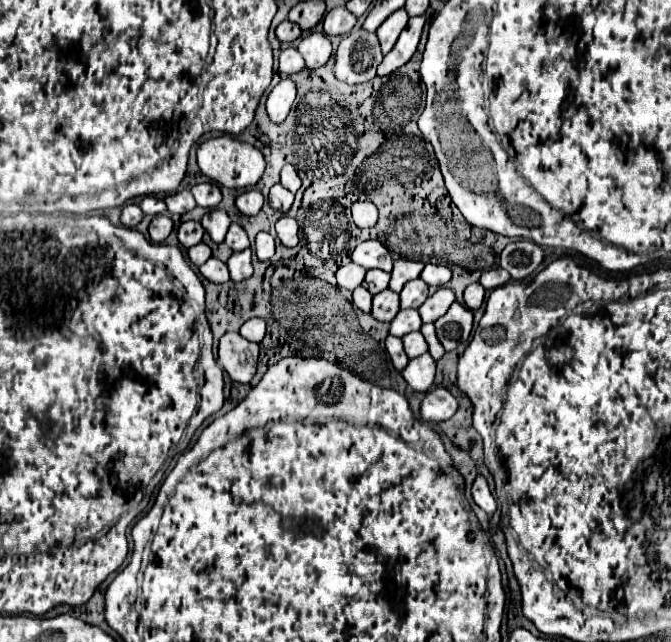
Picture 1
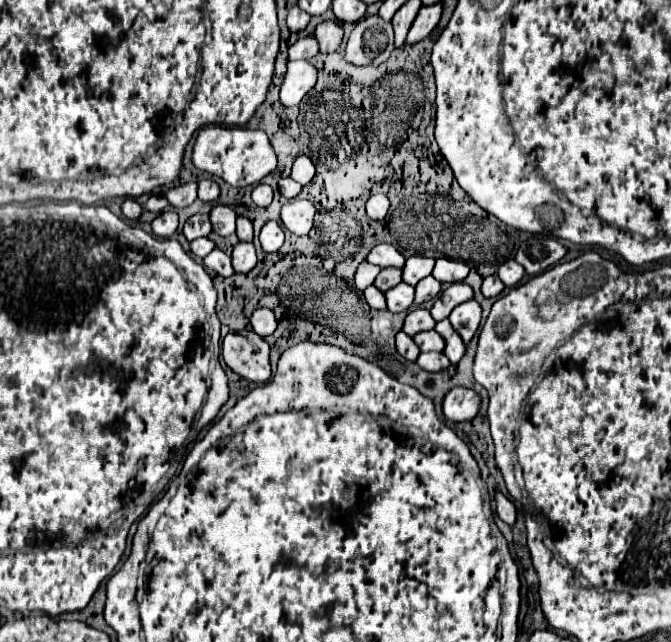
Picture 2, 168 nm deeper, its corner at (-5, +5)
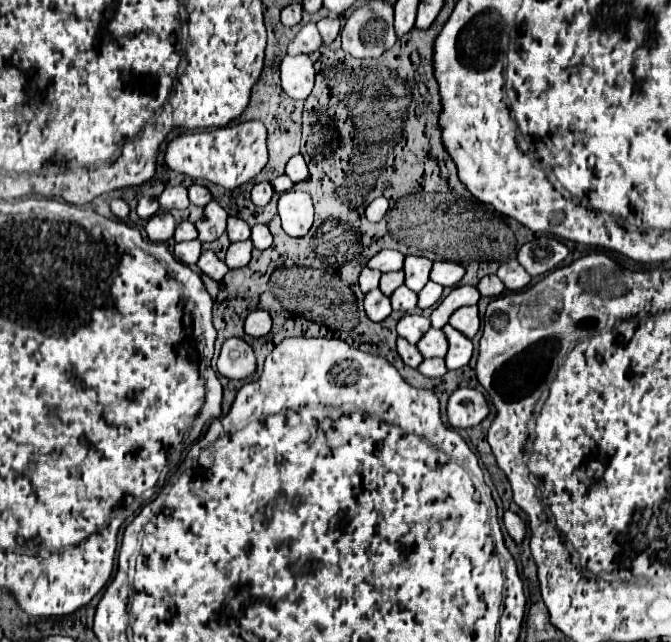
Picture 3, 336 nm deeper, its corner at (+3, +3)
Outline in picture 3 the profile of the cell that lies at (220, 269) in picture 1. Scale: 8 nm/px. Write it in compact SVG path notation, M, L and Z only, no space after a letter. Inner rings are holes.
M210 250L202 252L202 256L198 260L198 268L204 274L208 274L212 280L216 280L216 282L220 282L224 278L224 274L228 272L228 266L214 252L210 252Z

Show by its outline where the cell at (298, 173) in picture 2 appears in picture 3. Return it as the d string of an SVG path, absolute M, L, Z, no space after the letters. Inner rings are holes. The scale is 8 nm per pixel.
M296 154L296 156L292 156L292 158L288 160L288 164L286 164L286 176L288 176L294 184L308 178L308 166L306 166L302 154Z

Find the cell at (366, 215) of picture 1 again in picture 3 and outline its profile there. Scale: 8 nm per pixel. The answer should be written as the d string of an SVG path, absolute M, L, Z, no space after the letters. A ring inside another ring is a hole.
M376 198L366 206L366 218L370 222L380 222L382 216L386 214L386 210L388 210L388 200L386 198Z

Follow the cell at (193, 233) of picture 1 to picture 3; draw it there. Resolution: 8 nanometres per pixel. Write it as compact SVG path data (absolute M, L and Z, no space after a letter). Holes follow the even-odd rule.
M184 220L176 226L176 234L174 234L174 240L176 242L184 242L184 240L196 240L198 238L198 230L192 222Z

